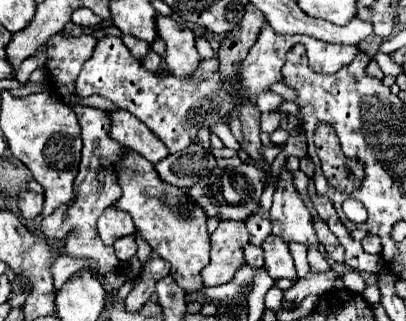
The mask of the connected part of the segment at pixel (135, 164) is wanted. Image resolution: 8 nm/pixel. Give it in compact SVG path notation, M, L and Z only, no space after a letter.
M126 152L124 154L122 162L118 164L118 182L120 182L120 188L122 188L122 198L114 206L128 212L132 216L134 224L136 224L136 230L152 246L152 250L158 256L162 256L164 260L170 262L170 266L172 266L170 274L174 276L176 284L180 288L184 288L186 292L196 292L196 290L204 288L200 272L210 262L210 236L206 232L206 214L194 202L188 200L184 188L176 188L176 186L170 186L164 180L160 180L158 172L154 170L154 164L150 164L138 152Z

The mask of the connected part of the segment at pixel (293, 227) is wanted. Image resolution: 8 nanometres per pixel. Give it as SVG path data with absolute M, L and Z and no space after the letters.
M282 170L278 178L278 190L274 192L274 204L270 210L270 222L272 222L272 234L284 238L286 242L296 240L304 246L318 244L312 216L306 210L304 202L300 200L292 174L288 170Z

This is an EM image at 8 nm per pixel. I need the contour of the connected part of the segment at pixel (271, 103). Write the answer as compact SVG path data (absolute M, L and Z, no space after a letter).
M262 92L262 96L260 98L256 98L258 102L258 108L260 108L260 112L268 112L268 110L274 110L274 108L278 108L280 104L282 104L282 96L278 96L278 94L274 94L274 92Z

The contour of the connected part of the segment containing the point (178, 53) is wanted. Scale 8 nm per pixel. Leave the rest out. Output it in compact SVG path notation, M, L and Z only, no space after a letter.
M160 16L156 24L158 24L160 38L166 42L168 72L176 74L180 78L192 76L202 60L196 50L194 32L180 26L178 22L174 22L172 18L166 18L166 16Z

